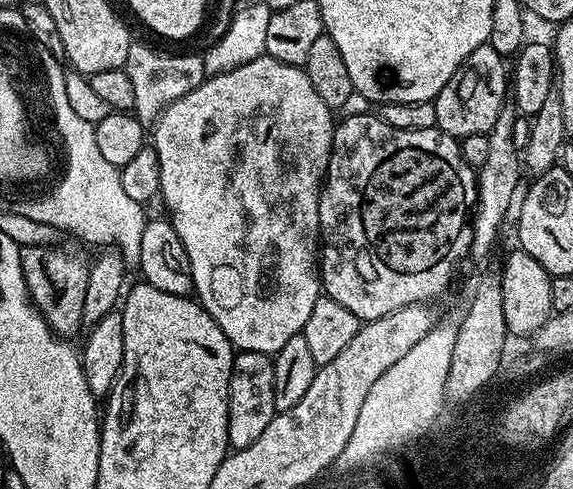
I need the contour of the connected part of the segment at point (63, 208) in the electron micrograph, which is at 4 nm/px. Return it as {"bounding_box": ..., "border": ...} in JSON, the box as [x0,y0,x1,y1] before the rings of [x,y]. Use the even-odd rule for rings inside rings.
{"bounding_box":[24,68,147,269],"border":[[[47,68],[49,72],[49,84],[51,84],[51,98],[55,104],[55,110],[59,110],[59,120],[67,120],[61,128],[67,148],[69,148],[69,176],[63,182],[63,186],[57,186],[55,182],[51,188],[43,188],[43,184],[31,184],[27,188],[27,200],[29,204],[24,208],[28,216],[36,216],[39,222],[51,226],[55,230],[61,228],[65,232],[74,232],[81,240],[96,246],[112,246],[120,252],[125,260],[126,269],[140,269],[139,245],[143,242],[143,230],[147,223],[142,204],[133,199],[123,190],[123,182],[118,168],[106,162],[103,153],[95,142],[95,127],[88,124],[79,113],[73,109],[69,101],[69,88],[65,85],[66,69]]]}

